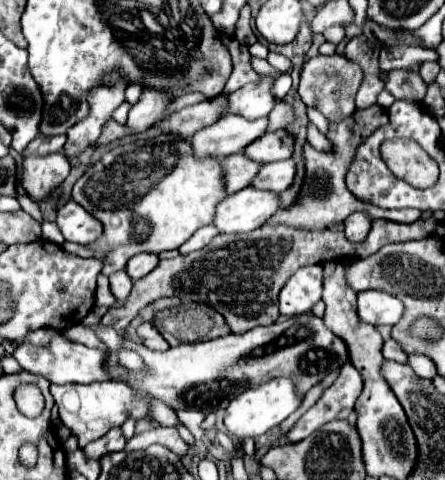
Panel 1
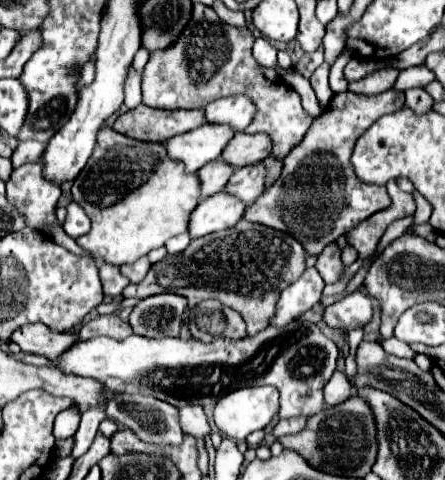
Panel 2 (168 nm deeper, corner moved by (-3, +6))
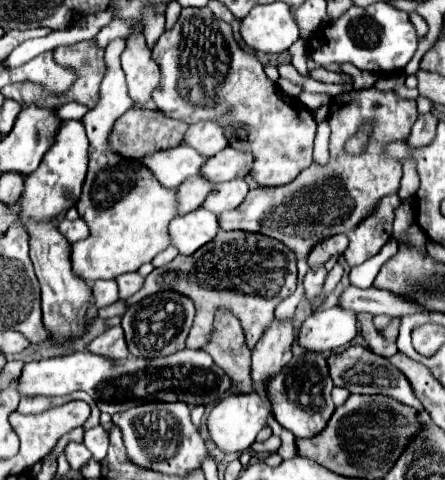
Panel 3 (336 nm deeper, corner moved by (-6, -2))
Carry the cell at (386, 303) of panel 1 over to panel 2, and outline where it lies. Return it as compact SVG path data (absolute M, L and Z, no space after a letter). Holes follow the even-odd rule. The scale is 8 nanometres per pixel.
M359 290L329 304L323 312L323 322L333 330L355 330L371 320L371 300Z

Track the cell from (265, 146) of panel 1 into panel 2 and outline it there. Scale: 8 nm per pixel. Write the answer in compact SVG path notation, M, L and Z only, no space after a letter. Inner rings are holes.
M237 134L233 140L225 146L225 152L221 154L227 164L233 164L235 168L251 166L261 162L271 154L271 140L267 134Z

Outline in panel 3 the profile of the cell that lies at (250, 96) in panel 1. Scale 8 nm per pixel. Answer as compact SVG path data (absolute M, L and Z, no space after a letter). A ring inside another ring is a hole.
M202 120L188 128L184 142L196 148L202 156L214 156L222 148L228 146L228 138L224 136L224 128L216 120Z

